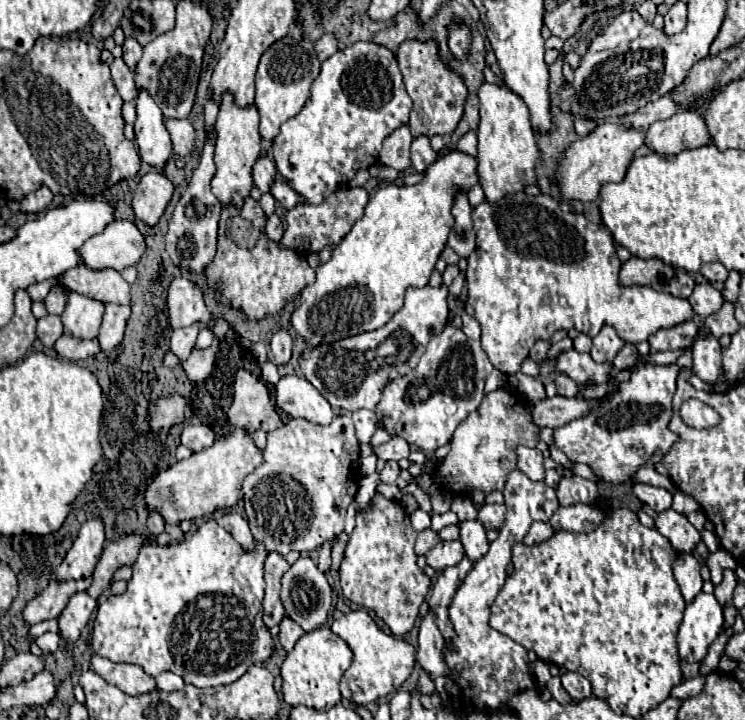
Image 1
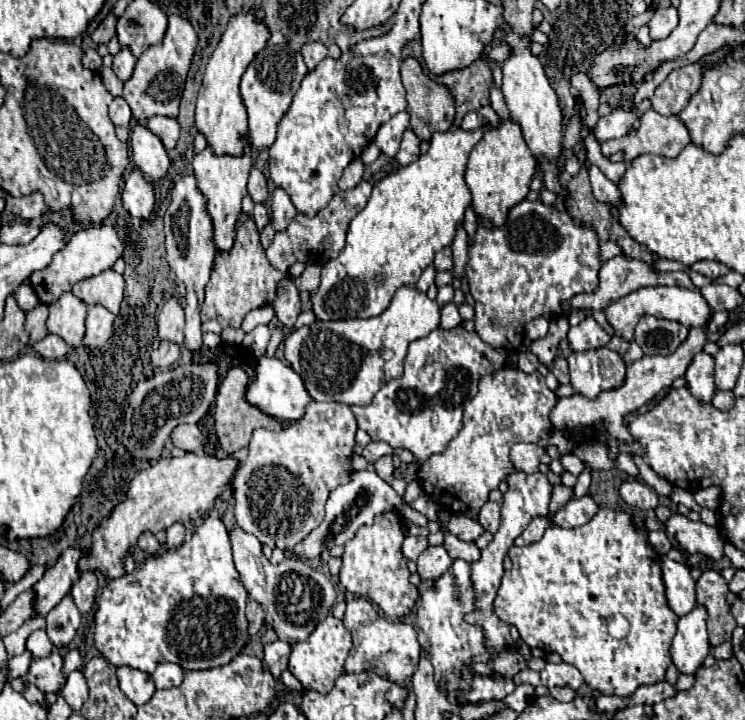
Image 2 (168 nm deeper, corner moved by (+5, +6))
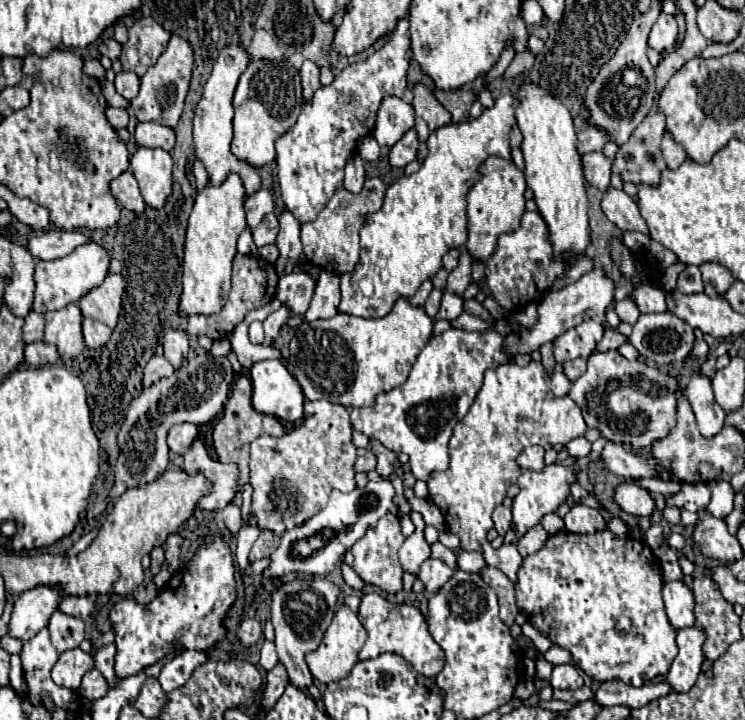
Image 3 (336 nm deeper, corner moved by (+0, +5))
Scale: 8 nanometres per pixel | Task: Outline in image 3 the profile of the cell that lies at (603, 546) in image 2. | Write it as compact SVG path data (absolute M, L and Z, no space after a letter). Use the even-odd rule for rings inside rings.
M609 529L595 535L561 531L557 535L551 535L543 549L525 557L517 575L517 607L527 615L529 623L543 631L543 635L551 637L555 645L569 649L573 663L581 667L591 679L601 683L619 679L627 685L641 687L653 677L665 675L667 667L671 667L671 659L675 659L677 651L677 631L667 623L661 597L661 565L649 545L631 537L615 539ZM619 617L627 617L631 621L629 633L617 633Z

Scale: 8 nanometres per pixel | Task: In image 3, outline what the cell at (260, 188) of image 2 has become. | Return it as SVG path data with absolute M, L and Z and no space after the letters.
M259 189L255 195L251 195L245 201L245 213L247 213L247 227L253 231L267 213L273 213L271 193L267 189Z

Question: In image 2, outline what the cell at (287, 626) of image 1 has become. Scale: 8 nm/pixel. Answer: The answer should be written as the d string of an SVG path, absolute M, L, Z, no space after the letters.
M280 638L264 646L264 664L274 674L274 678L280 678L280 672L286 670L288 656L290 656L290 644Z

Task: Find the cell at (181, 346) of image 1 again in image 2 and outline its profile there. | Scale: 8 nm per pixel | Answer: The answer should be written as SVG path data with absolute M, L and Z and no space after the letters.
M162 340L158 350L152 352L152 364L158 368L168 368L180 358L180 346L176 342Z

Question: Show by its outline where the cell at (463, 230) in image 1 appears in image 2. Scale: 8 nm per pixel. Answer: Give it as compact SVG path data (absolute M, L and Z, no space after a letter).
M460 224L456 230L456 238L452 242L452 256L454 256L454 268L452 274L454 276L462 276L464 274L464 266L468 262L468 234L464 230L464 226Z

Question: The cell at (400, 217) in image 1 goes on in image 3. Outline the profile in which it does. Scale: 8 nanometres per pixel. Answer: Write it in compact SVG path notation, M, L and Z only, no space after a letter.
M501 95L495 99L495 105L483 109L477 119L467 119L463 123L451 123L445 127L435 129L429 139L429 155L419 167L417 173L409 177L397 179L385 195L385 203L381 211L367 217L361 229L361 257L359 267L353 273L341 275L341 313L357 315L357 317L385 317L393 303L403 297L411 299L417 287L425 279L433 279L433 275L443 267L441 257L449 249L457 249L467 241L467 193L469 189L481 179L479 167L485 163L487 157L503 157L511 161L511 147L509 147L509 131L515 125L515 107L519 101L513 95Z

